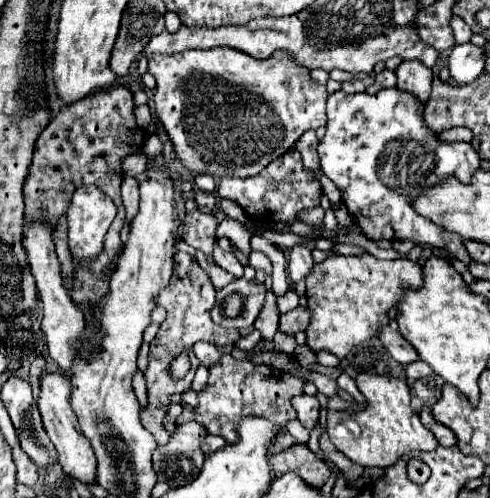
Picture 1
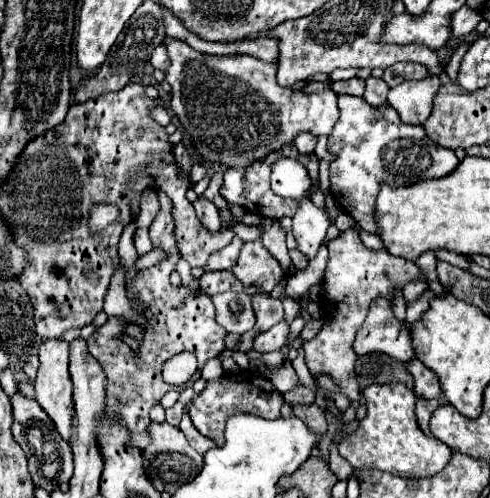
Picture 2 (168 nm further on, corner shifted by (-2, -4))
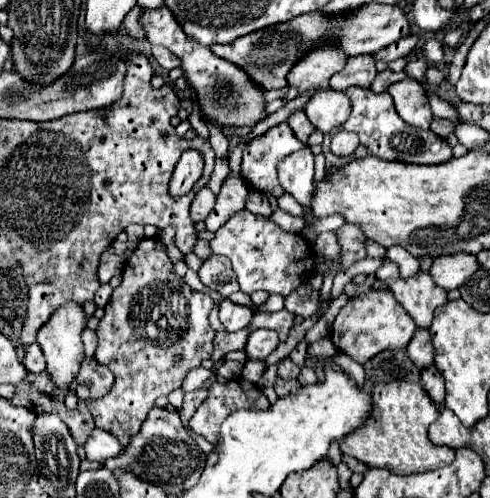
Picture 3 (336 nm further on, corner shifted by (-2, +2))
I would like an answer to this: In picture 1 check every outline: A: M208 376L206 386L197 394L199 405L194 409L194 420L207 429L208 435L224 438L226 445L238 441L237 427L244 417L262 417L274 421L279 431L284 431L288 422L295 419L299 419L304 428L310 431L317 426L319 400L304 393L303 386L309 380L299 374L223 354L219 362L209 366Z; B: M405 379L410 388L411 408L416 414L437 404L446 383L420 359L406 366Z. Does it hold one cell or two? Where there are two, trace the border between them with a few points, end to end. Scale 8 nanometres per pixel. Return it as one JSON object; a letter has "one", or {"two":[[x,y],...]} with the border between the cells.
{"A":{"two":[[303,393],[296,395],[290,401],[297,418]]},"B":"one"}

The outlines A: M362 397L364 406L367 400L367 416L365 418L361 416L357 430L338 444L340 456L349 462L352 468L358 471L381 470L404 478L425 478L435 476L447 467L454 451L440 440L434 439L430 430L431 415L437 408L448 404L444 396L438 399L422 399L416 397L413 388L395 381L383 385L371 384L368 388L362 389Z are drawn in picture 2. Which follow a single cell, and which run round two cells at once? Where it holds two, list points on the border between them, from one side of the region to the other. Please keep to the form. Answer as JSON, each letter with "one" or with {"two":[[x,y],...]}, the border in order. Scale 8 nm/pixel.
{"A":{"two":[[416,397],[416,421],[418,426],[431,437]]}}

